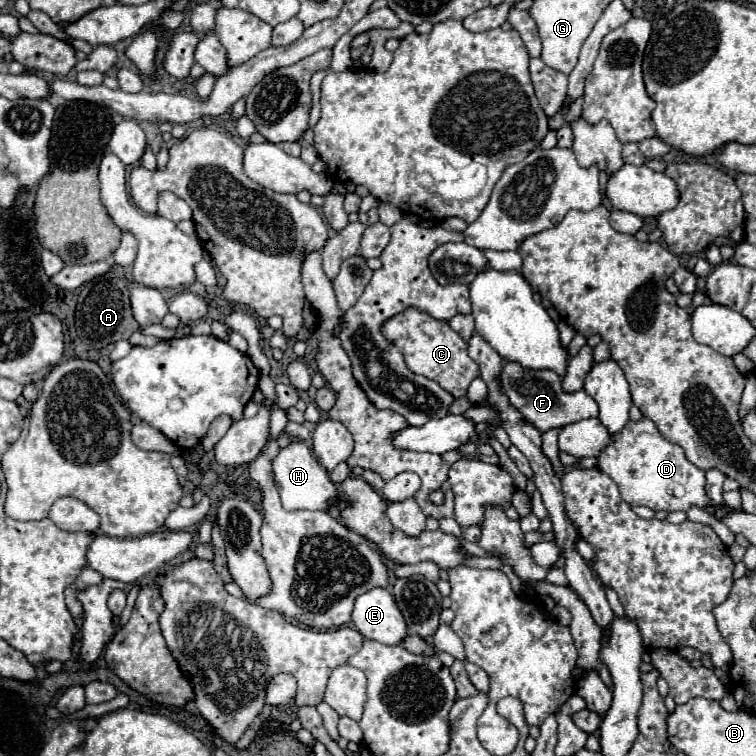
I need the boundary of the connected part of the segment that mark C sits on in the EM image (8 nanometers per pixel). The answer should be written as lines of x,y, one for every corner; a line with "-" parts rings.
404,309
384,323
382,333
402,351
410,371
440,383
440,387
452,393
452,397
464,397
470,381
480,375
480,369
468,355
466,341
452,331
446,321
436,321
418,309

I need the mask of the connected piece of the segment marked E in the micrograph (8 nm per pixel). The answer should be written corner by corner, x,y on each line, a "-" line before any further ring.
382,587
356,597
352,623
366,639
386,645
396,645
406,637
406,621
390,591

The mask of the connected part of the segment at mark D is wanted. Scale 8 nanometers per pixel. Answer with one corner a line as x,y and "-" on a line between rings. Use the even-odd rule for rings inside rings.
650,419
628,421
626,427
612,437
612,443
598,457
598,469
616,481
620,495
628,505
644,505
654,511
668,513
700,507
710,515
716,513
716,507
710,503
704,489
704,471
686,459
680,445
664,439

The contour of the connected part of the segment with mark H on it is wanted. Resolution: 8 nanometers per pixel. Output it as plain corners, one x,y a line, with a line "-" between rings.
292,441
290,445
282,447
276,459
272,459
274,483
280,491
282,505
286,511
310,509
310,511
324,511
330,507
330,499
338,497
338,485
334,485
324,467
318,465
312,451
302,441

